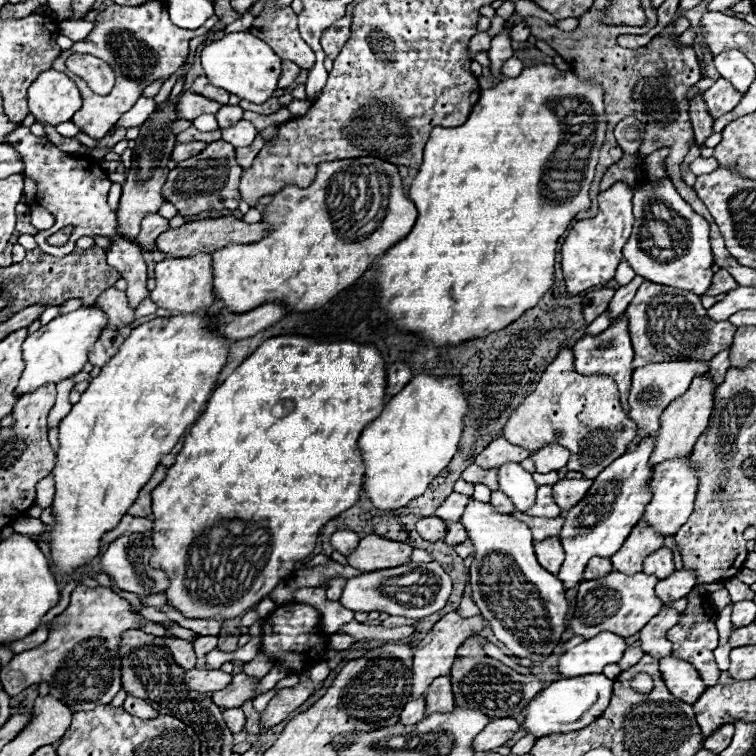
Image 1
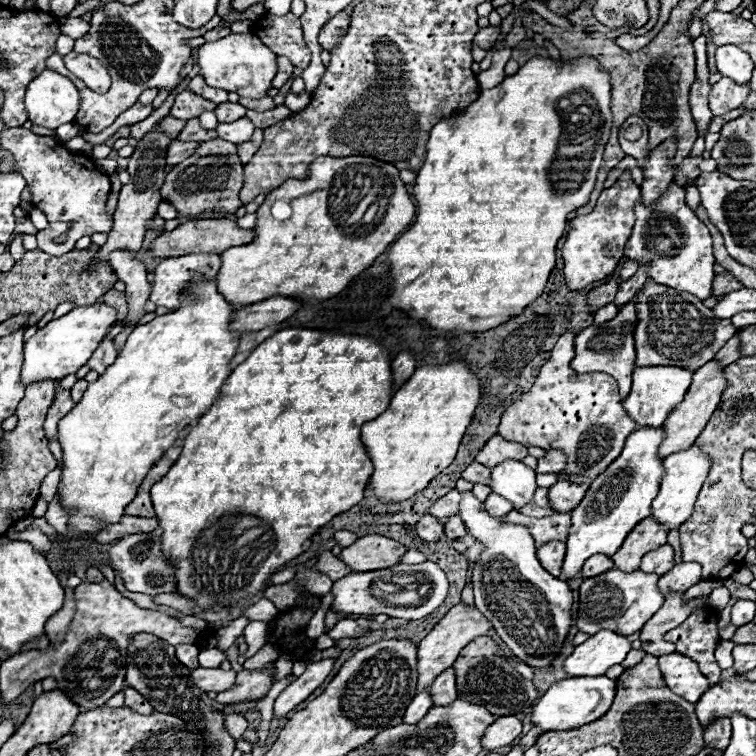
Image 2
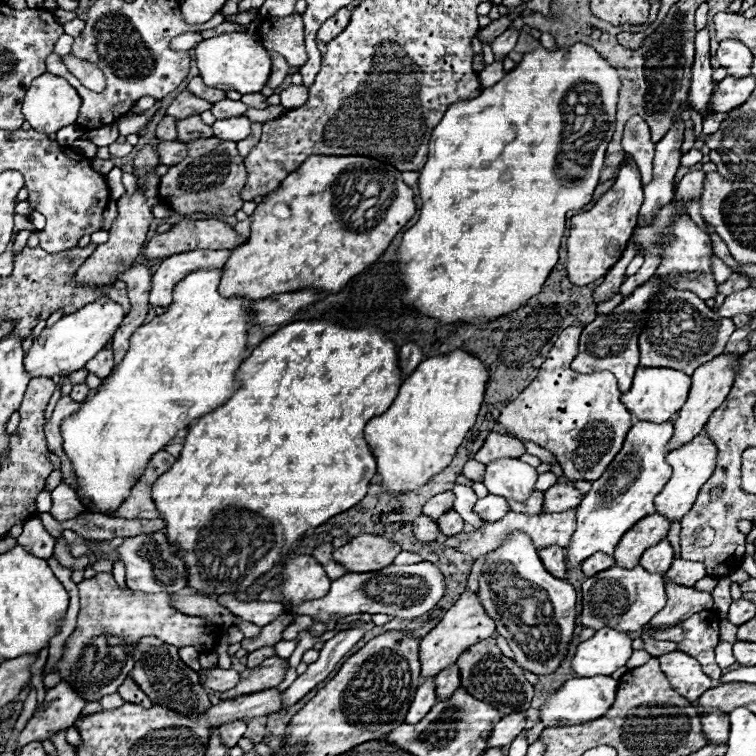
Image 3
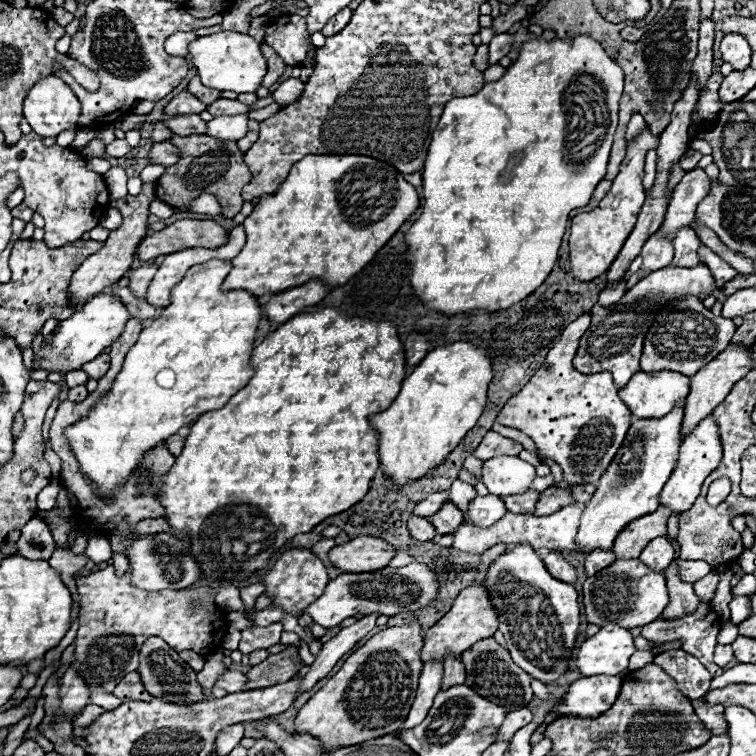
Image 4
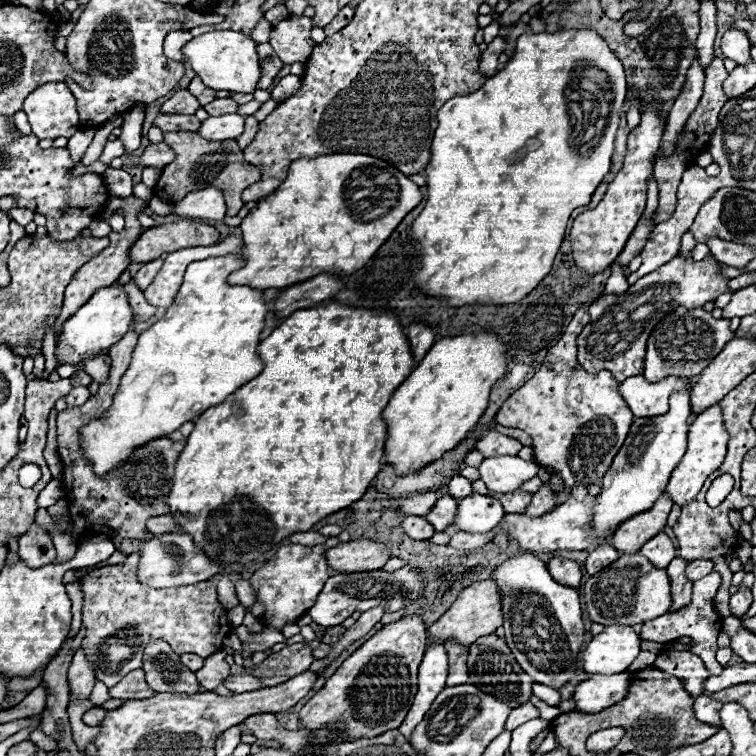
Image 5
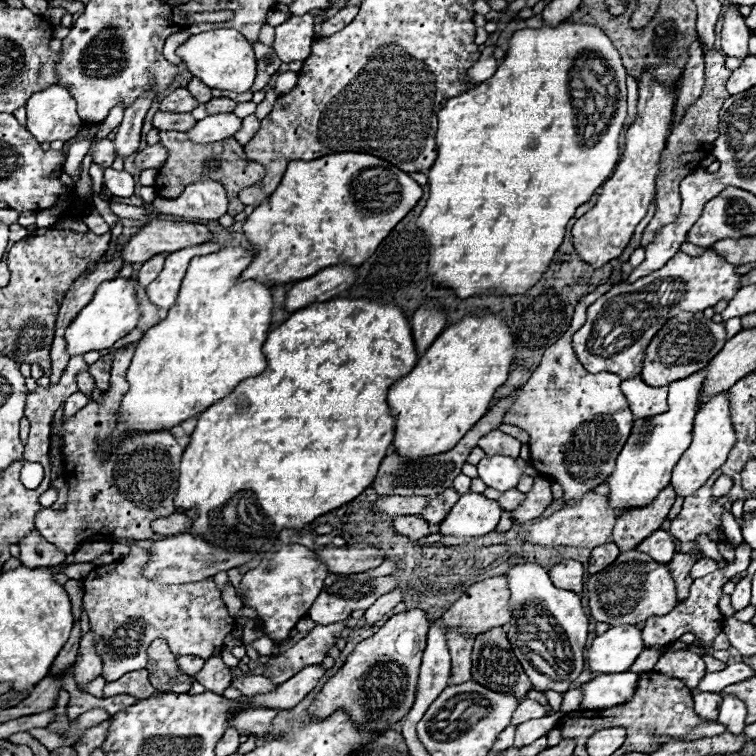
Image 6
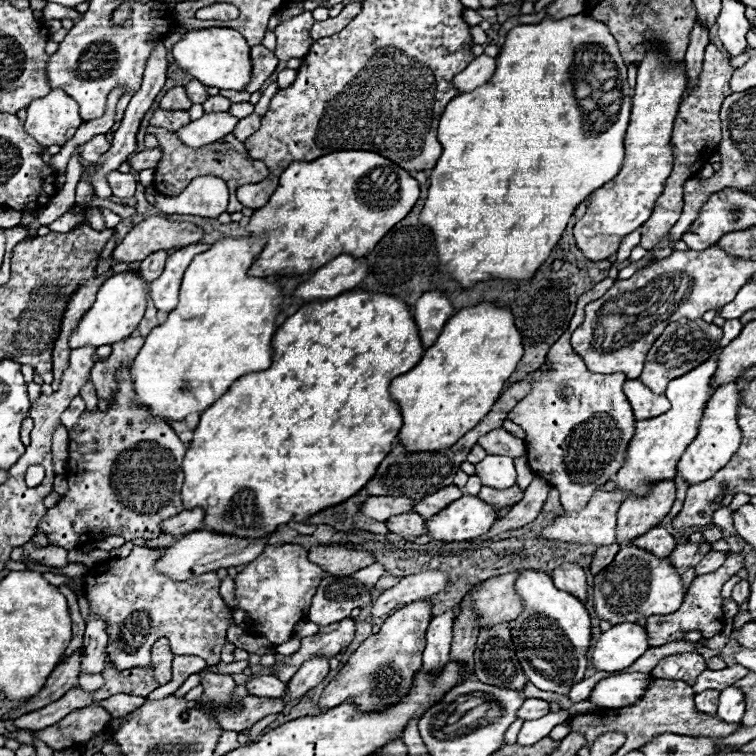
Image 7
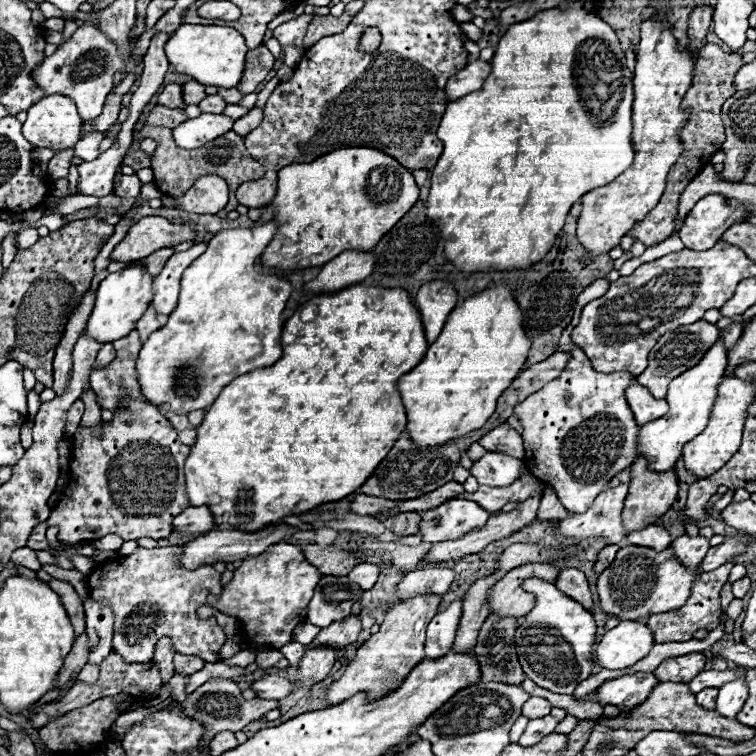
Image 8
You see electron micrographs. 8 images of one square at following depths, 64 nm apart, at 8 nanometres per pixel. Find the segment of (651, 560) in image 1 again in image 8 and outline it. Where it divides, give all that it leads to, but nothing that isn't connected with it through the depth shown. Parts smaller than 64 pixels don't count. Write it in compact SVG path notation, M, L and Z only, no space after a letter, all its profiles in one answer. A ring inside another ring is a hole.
M652 524L652 526L648 526L640 532L628 534L626 540L628 540L628 544L644 544L646 548L650 546L650 548L656 548L656 550L670 548L670 544L672 544L670 534L662 526L656 526L656 524Z

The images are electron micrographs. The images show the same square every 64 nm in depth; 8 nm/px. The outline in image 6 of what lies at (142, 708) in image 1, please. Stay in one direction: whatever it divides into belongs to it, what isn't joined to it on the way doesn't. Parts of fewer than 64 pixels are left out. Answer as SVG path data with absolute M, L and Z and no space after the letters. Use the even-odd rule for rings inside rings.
M146 670L128 672L120 680L108 682L104 688L104 696L110 698L110 696L118 696L118 694L128 694L128 696L134 696L138 700L154 696L154 688L148 682L148 672Z

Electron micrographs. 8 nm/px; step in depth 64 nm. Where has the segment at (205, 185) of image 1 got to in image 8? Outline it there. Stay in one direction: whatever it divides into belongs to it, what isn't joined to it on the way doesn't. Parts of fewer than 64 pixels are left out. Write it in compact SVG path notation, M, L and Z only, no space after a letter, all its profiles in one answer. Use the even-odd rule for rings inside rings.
M144 126L140 130L140 136L152 136L158 142L158 148L152 158L154 184L158 186L158 190L162 194L168 194L168 196L182 196L194 184L194 180L198 176L216 174L216 176L222 176L230 186L230 202L226 206L226 212L232 212L240 206L238 200L234 198L236 188L244 182L252 182L252 180L258 180L260 176L264 176L264 166L260 162L252 160L252 156L244 148L244 138L240 138L232 130L220 138L204 144L202 148L196 148L196 150L184 150L184 148L176 146L176 142L172 138L172 130L162 128L162 126Z

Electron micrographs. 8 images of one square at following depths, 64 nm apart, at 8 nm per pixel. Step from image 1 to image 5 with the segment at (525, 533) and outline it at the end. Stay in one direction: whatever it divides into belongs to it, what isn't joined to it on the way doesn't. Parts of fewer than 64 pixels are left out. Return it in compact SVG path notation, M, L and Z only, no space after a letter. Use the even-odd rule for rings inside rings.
M454 476L448 484L448 494L450 496L456 496L456 500L462 500L464 496L470 496L474 490L472 490L472 484L462 478L462 476ZM532 552L512 556L498 564L492 580L498 584L502 594L502 628L516 662L538 684L552 688L564 686L578 668L576 656L584 634L578 590L552 580L546 564Z

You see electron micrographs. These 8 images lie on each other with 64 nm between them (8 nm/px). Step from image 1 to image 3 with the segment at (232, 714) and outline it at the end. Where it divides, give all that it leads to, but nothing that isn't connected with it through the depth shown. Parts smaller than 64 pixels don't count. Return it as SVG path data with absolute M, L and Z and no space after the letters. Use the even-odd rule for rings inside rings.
M232 720L232 722L224 724L224 726L220 726L224 746L228 746L228 748L236 746L236 742L244 736L244 732L246 732L246 722L244 720Z

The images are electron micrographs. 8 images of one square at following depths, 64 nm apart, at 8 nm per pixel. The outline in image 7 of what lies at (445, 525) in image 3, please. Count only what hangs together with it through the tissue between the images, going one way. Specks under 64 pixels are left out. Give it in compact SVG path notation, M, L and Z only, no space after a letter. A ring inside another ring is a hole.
M448 486L448 488L442 488L440 492L432 494L432 496L426 496L424 500L420 500L412 512L418 512L420 516L424 518L432 518L436 516L436 512L444 510L448 504L452 504L452 500L458 500L462 496L462 490L456 488L456 486Z

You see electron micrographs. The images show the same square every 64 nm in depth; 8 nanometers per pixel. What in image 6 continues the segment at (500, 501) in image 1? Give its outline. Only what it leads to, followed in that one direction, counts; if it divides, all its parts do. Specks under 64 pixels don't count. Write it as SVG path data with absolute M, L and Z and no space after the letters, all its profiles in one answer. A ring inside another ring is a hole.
M468 492L460 496L452 512L438 526L444 536L484 536L496 530L502 516L502 508L496 500L488 500L484 494Z

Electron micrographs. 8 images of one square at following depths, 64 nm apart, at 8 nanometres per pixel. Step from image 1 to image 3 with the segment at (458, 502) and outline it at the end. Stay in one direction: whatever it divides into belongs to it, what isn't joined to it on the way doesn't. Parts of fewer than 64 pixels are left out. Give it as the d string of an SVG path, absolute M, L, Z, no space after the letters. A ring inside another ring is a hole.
M448 490L448 492L432 496L428 500L428 504L422 508L422 514L432 516L436 520L436 516L440 516L440 512L448 512L448 508L452 508L452 506L454 506L454 492Z

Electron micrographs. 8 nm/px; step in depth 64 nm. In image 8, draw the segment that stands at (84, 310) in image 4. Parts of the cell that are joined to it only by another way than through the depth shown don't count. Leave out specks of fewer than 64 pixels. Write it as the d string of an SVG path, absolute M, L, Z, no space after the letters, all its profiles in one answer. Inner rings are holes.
M132 264L120 272L108 274L98 286L96 304L86 322L84 336L92 336L102 344L128 336L128 332L136 328L136 322L146 312L150 302L152 302L152 276L146 274L146 268L142 264Z

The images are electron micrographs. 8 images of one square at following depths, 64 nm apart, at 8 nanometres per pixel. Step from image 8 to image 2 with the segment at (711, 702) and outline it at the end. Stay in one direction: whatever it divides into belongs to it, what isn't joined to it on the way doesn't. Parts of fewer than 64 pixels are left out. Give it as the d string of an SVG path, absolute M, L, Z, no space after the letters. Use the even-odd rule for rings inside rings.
M720 718L716 722L712 722L706 730L704 730L704 744L708 748L720 748L724 750L730 742L732 736L732 724L728 718Z

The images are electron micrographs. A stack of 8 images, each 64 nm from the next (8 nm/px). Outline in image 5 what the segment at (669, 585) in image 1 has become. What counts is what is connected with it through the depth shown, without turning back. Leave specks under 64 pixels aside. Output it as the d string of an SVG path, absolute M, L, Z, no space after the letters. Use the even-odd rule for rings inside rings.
M692 560L692 562L688 562L688 568L686 568L686 576L688 576L688 580L700 580L702 576L706 576L706 574L710 574L712 572L712 562L710 560Z

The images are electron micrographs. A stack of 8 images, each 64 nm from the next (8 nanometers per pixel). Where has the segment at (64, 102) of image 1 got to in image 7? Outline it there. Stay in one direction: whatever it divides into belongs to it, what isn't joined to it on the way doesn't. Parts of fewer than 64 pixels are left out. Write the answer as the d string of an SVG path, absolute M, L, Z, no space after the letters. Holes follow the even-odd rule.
M50 90L48 96L30 102L28 118L24 120L26 132L42 146L64 146L84 122L78 116L78 104L64 90Z

